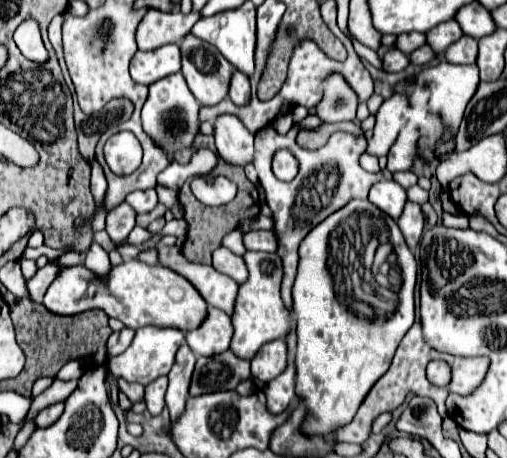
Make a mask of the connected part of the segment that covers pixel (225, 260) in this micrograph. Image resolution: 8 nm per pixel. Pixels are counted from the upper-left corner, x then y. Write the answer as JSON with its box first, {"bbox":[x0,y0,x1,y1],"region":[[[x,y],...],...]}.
{"bbox":[213,247,247,283],"region":[[[219,247],[217,251],[213,251],[213,267],[225,275],[229,275],[231,279],[235,279],[237,283],[243,283],[247,277],[247,267],[243,263],[243,259],[239,255],[233,255],[229,249]]]}

